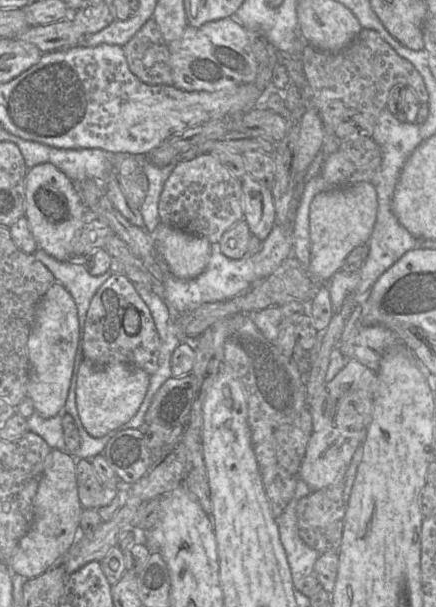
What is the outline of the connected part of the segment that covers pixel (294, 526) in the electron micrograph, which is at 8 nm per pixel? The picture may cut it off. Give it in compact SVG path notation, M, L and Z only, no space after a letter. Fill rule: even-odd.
M298 478L293 498L276 518L280 540L285 549L294 587L297 591L305 577L314 570L316 560L321 555L308 546L299 534L296 508L299 500L312 492L309 485Z

